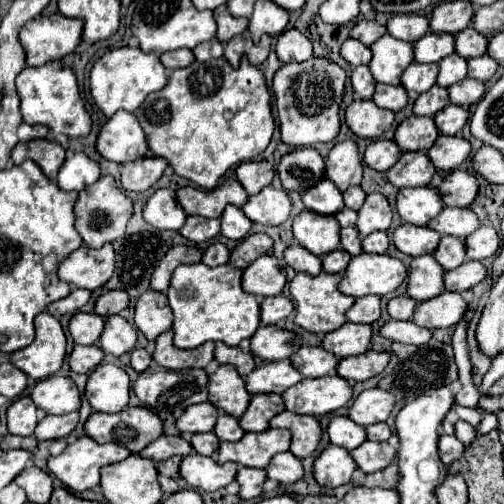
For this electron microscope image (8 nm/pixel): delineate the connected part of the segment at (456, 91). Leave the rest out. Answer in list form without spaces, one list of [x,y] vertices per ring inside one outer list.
[[[464,78],[462,82],[448,88],[452,104],[458,104],[458,106],[464,106],[464,108],[476,104],[484,96],[484,90],[486,90],[484,82],[474,80],[474,78]]]

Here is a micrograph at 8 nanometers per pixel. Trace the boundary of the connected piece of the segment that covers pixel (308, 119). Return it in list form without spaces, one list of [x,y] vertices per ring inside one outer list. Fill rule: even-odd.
[[[310,58],[306,62],[288,62],[274,74],[276,110],[282,142],[290,148],[330,142],[340,132],[340,104],[344,96],[346,72],[332,60]]]

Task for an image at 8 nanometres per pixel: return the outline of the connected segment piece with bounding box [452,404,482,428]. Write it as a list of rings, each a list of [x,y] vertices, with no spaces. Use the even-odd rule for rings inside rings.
[[[454,404],[452,406],[454,410],[456,410],[456,414],[458,414],[458,418],[460,420],[464,420],[464,422],[468,422],[468,424],[472,424],[474,428],[478,428],[478,424],[480,424],[480,414],[478,414],[478,410],[476,408],[462,408],[462,406],[458,406],[458,404]]]

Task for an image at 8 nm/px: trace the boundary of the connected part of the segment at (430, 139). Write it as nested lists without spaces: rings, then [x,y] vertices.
[[[410,116],[396,128],[394,140],[402,152],[426,152],[428,148],[432,148],[438,136],[440,132],[430,116]]]

